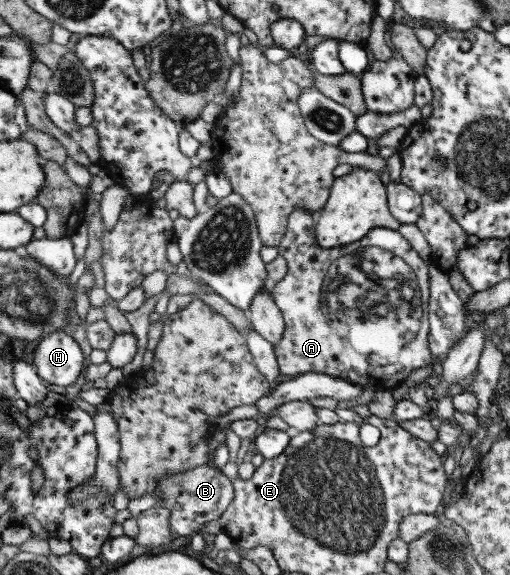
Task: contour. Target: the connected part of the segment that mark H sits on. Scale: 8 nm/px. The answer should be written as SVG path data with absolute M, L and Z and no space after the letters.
M58 330L37 342L32 365L36 374L54 386L70 386L76 382L82 368L82 350L71 336Z

